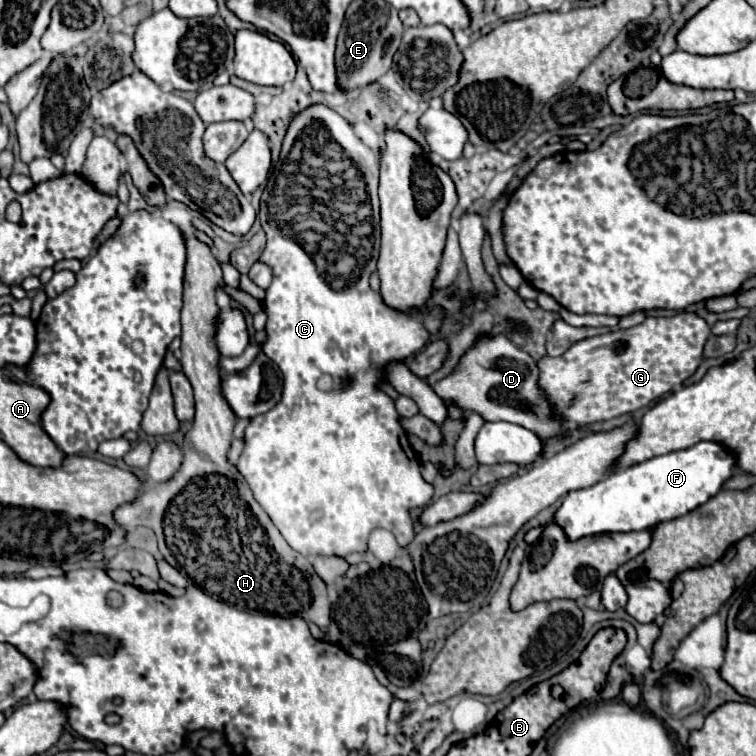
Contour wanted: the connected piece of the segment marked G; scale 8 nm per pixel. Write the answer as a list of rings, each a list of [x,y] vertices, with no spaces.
[[[679,312],[675,316],[661,316],[661,318],[645,318],[645,322],[639,326],[581,340],[557,358],[543,356],[539,360],[539,370],[541,370],[539,380],[541,380],[541,386],[545,388],[545,394],[555,404],[557,412],[563,418],[567,418],[569,424],[587,426],[599,420],[609,420],[651,404],[653,400],[661,398],[663,394],[679,386],[683,380],[687,380],[703,360],[701,352],[703,352],[703,344],[709,338],[709,332],[711,332],[709,324],[695,312]]]

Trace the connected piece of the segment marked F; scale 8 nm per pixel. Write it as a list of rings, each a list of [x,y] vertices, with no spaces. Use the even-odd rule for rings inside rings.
[[[699,442],[687,450],[655,456],[625,470],[604,476],[597,484],[573,490],[549,524],[563,528],[569,542],[603,532],[633,532],[655,528],[661,522],[679,518],[715,496],[731,476],[735,458],[717,442]]]

